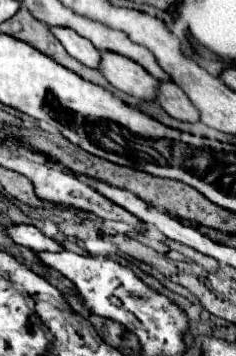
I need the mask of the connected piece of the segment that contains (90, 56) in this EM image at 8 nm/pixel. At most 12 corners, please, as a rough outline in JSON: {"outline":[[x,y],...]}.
{"outline":[[46,25],[64,49],[88,67],[98,67],[100,53],[70,27]]}

